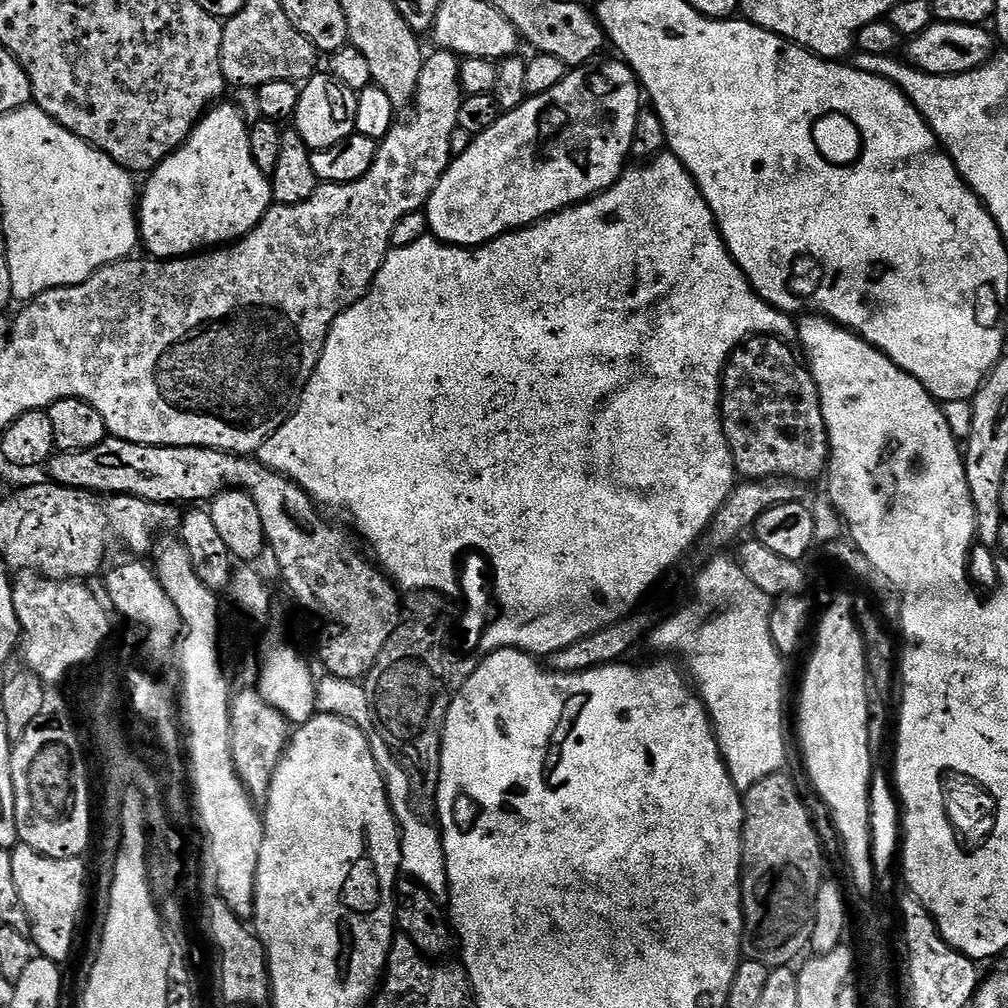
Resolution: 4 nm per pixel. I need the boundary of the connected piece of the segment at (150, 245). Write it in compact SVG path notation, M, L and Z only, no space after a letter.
M224 103L209 108L196 124L196 129L188 135L185 144L153 168L145 179L149 180L142 184L138 196L139 243L148 251L145 253L149 257L179 260L181 256L195 256L205 250L227 246L250 234L274 203L272 181L258 170L254 154L250 154L250 126L235 103Z

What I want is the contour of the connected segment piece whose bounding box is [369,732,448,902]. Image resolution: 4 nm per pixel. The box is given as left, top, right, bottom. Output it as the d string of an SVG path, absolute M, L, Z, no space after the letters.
M379 733L369 735L371 749L374 750L375 761L384 776L384 788L388 792L388 801L400 823L400 871L407 879L423 886L434 899L444 902L448 899L448 871L446 870L446 854L444 853L444 837L435 823L427 824L414 804L410 778L402 766L390 754Z

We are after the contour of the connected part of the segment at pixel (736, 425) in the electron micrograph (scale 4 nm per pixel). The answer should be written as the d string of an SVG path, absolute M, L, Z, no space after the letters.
M749 336L743 344L740 344L733 350L732 356L728 360L728 365L724 368L720 390L720 417L724 420L724 436L728 440L728 445L732 451L732 458L736 461L737 473L748 480L775 480L783 478L793 482L805 482L804 480L816 480L819 476L821 479L828 467L828 431L822 418L818 386L814 382L811 372L798 359L797 353L795 351L792 353L788 348L791 347L785 341L777 340L774 336Z

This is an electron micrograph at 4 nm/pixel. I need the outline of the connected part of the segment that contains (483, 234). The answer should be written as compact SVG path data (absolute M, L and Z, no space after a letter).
M604 59L573 67L554 90L529 96L514 110L500 115L490 130L472 137L469 149L453 159L430 194L426 215L431 235L455 248L481 248L502 234L528 228L573 204L583 204L606 191L625 172L634 126L642 111L642 89L635 72L623 60Z

